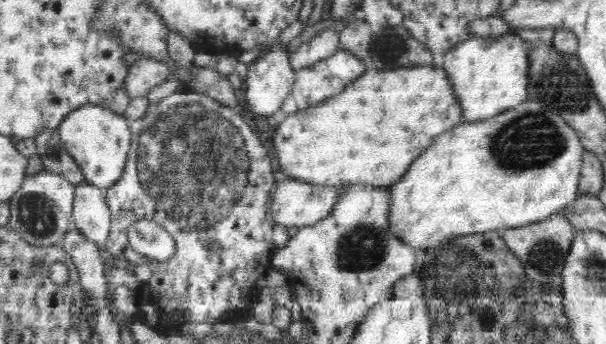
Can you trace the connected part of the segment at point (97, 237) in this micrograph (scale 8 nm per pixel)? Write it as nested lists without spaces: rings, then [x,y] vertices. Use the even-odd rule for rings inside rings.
[[[93,183],[76,185],[74,202],[74,222],[91,240],[104,244],[110,233],[111,209],[106,197],[106,189]]]

